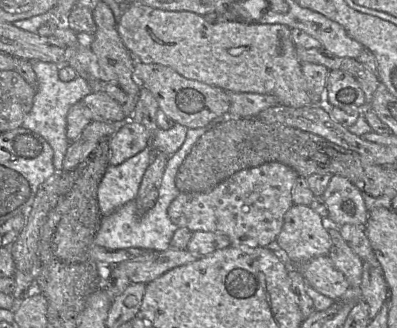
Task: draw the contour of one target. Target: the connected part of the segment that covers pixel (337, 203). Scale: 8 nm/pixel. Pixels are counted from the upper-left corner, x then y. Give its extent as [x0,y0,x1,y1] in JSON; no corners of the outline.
[322,176,369,228]

